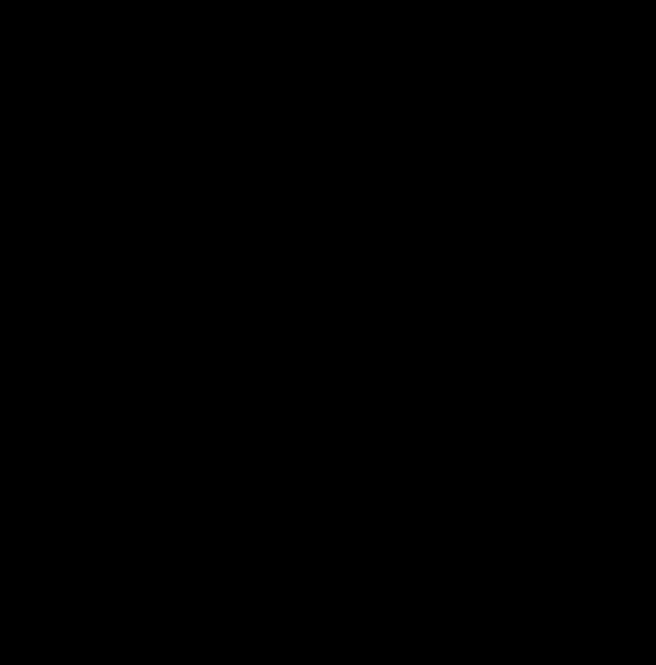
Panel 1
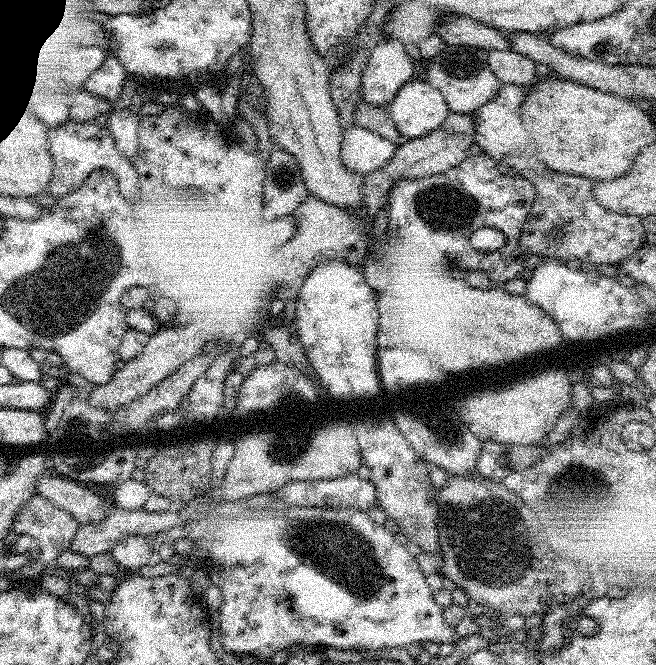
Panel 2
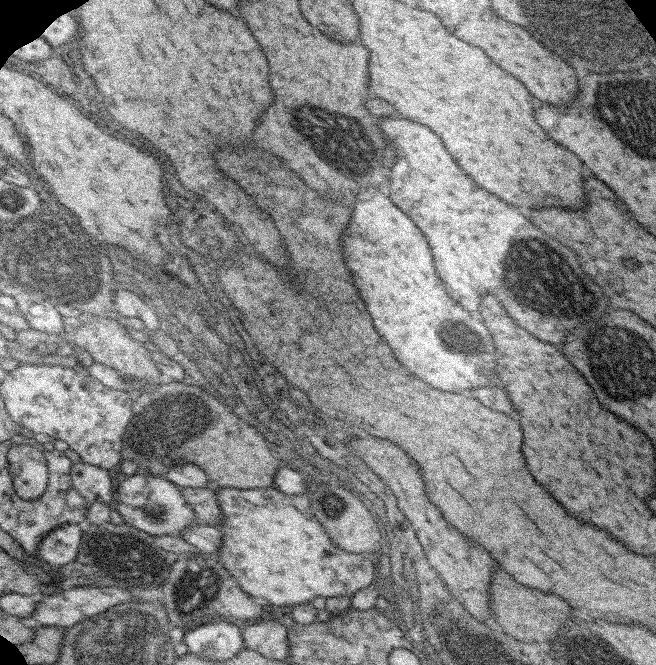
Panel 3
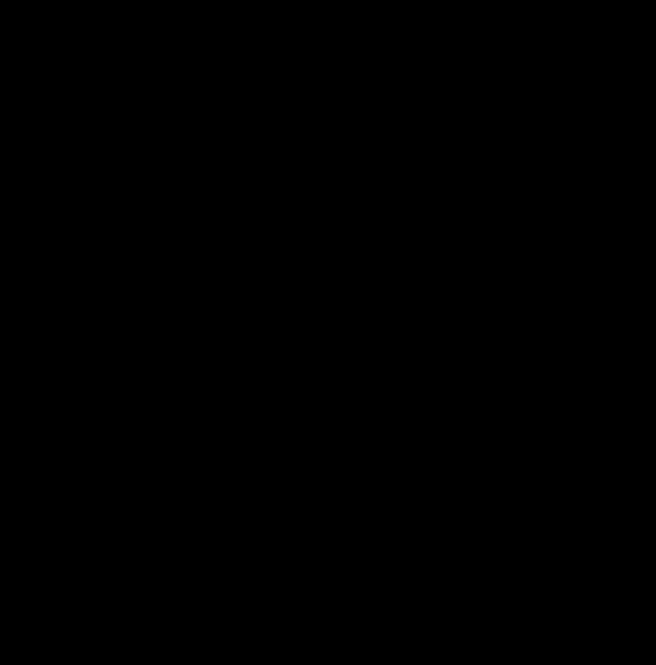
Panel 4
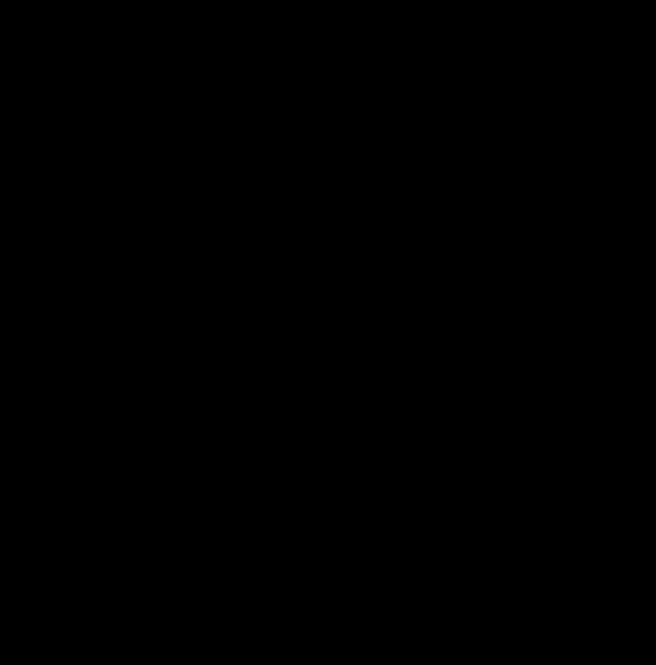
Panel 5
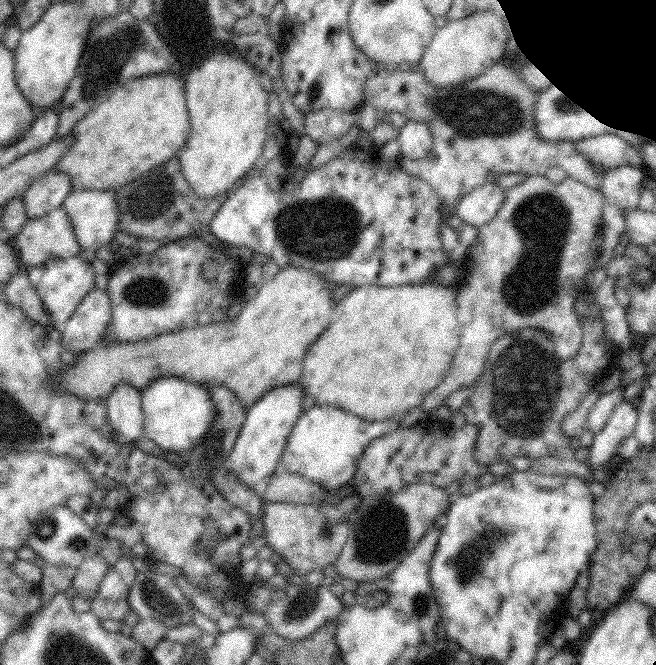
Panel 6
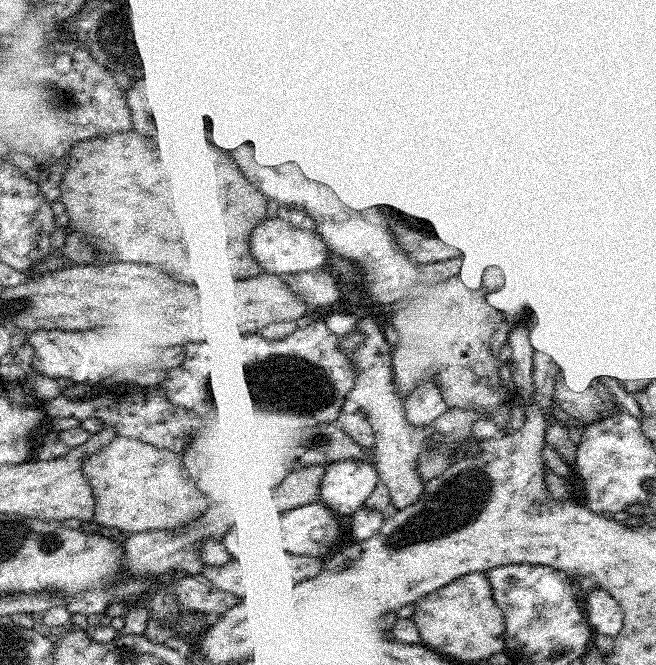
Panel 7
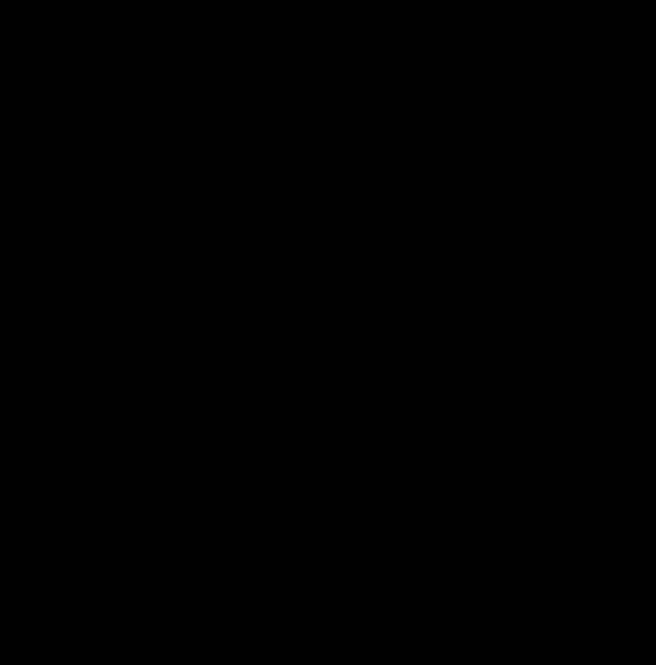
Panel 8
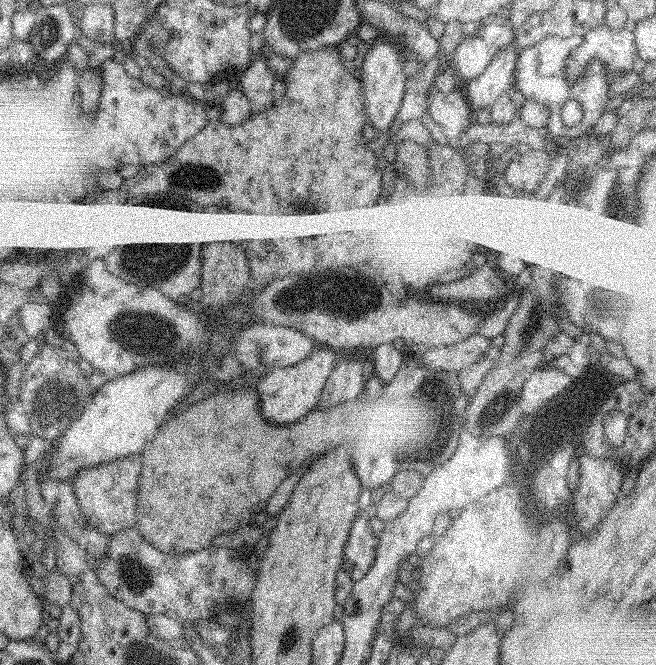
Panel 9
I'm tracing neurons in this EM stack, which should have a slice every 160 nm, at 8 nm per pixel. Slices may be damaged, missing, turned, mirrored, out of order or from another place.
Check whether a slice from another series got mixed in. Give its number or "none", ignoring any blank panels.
3

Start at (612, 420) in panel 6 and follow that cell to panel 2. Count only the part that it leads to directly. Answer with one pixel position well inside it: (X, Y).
(320, 576)

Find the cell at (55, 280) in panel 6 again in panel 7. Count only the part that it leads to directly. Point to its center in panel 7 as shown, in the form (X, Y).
(347, 485)

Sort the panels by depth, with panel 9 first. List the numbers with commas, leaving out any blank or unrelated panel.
9, 7, 2, 6

